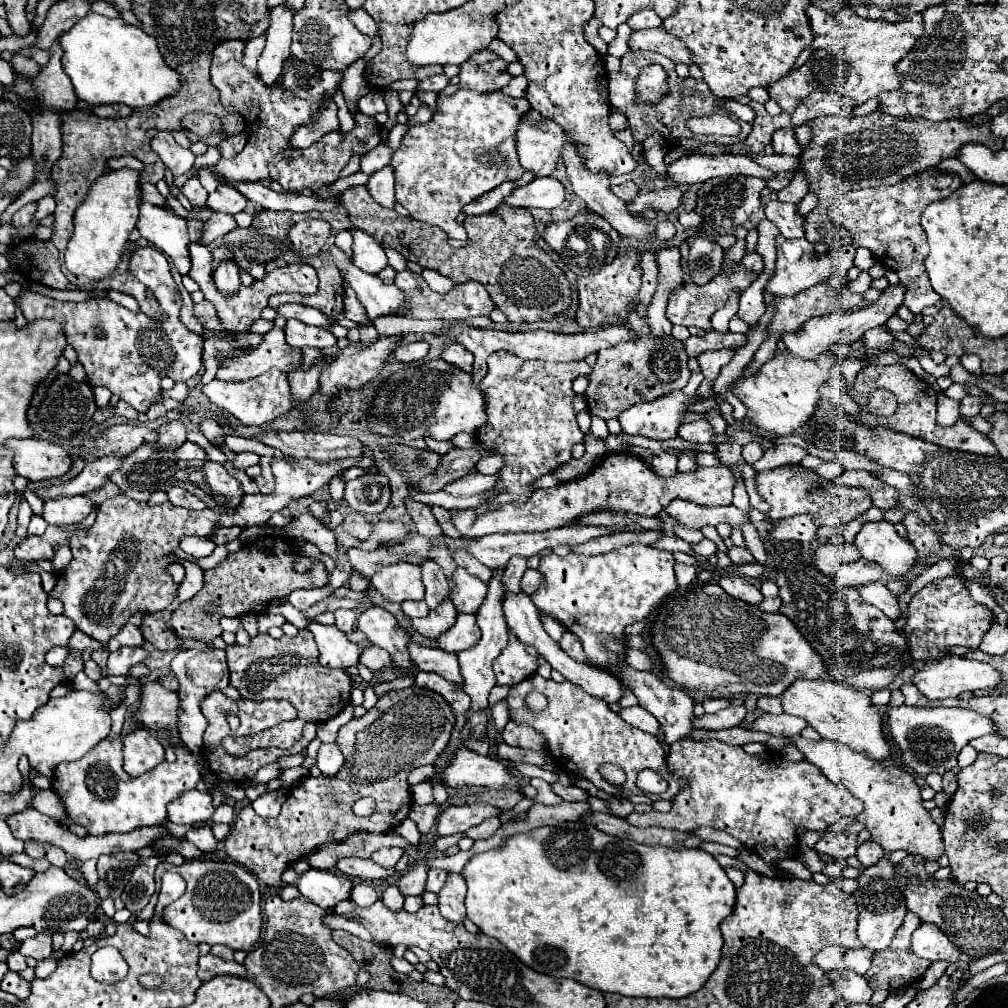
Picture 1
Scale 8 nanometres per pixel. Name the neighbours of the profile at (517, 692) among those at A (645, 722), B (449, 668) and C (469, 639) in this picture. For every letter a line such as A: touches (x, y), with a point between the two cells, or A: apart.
A: touches (634, 726)
B: apart
C: apart

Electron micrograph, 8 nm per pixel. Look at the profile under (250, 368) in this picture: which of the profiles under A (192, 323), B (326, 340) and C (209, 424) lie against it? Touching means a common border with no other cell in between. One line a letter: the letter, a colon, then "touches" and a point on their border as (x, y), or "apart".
A: apart
B: touches (299, 348)
C: apart

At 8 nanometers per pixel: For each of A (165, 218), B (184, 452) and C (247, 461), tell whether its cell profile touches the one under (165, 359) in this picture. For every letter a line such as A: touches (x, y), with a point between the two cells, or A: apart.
A: touches (162, 253)
B: apart
C: apart

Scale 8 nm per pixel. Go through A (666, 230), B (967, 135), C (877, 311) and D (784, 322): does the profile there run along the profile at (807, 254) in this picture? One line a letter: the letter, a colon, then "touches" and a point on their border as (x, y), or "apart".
A: apart
B: touches (809, 241)
C: apart
D: touches (802, 290)

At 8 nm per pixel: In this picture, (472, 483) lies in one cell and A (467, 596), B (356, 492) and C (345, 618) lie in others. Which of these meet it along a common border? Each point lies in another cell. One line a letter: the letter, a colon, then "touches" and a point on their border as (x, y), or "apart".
A: apart
B: apart
C: apart

